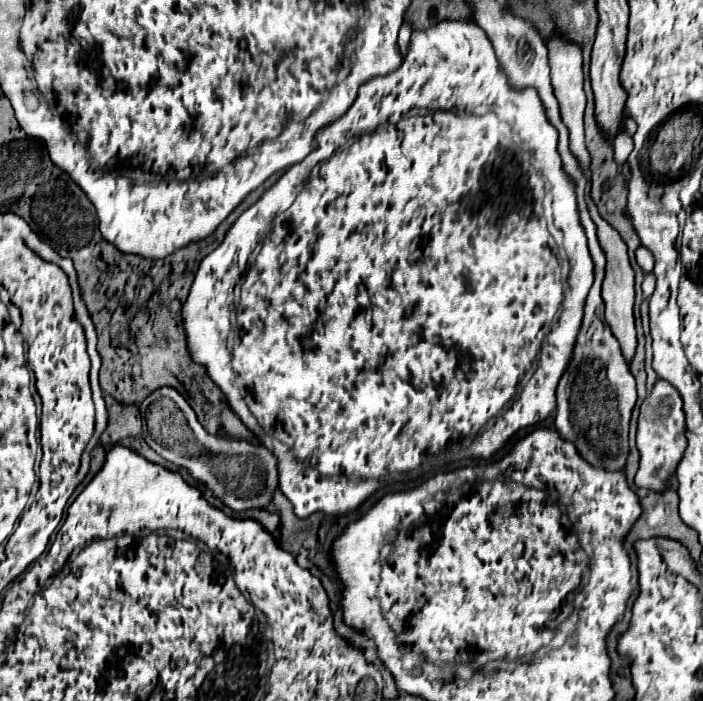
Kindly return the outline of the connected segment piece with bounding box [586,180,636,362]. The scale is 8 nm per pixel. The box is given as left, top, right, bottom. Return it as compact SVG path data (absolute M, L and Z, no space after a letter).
M588 180L588 210L590 216L596 224L598 230L598 242L606 254L606 278L602 284L602 298L606 302L606 320L612 328L612 334L618 338L620 346L622 346L622 354L624 358L630 362L630 358L634 356L634 348L636 348L636 330L634 330L634 316L632 316L632 308L634 308L634 270L628 262L628 254L626 254L626 242L622 240L622 236L618 234L618 230L614 230L598 212L598 206L592 202L590 198L590 180Z

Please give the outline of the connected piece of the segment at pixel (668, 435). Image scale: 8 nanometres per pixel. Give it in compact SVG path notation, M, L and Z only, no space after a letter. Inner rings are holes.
M658 380L652 394L640 406L640 422L638 422L638 450L640 450L640 470L636 474L636 486L660 490L666 488L668 478L676 472L678 460L684 452L684 410L682 398L676 388L668 382Z

